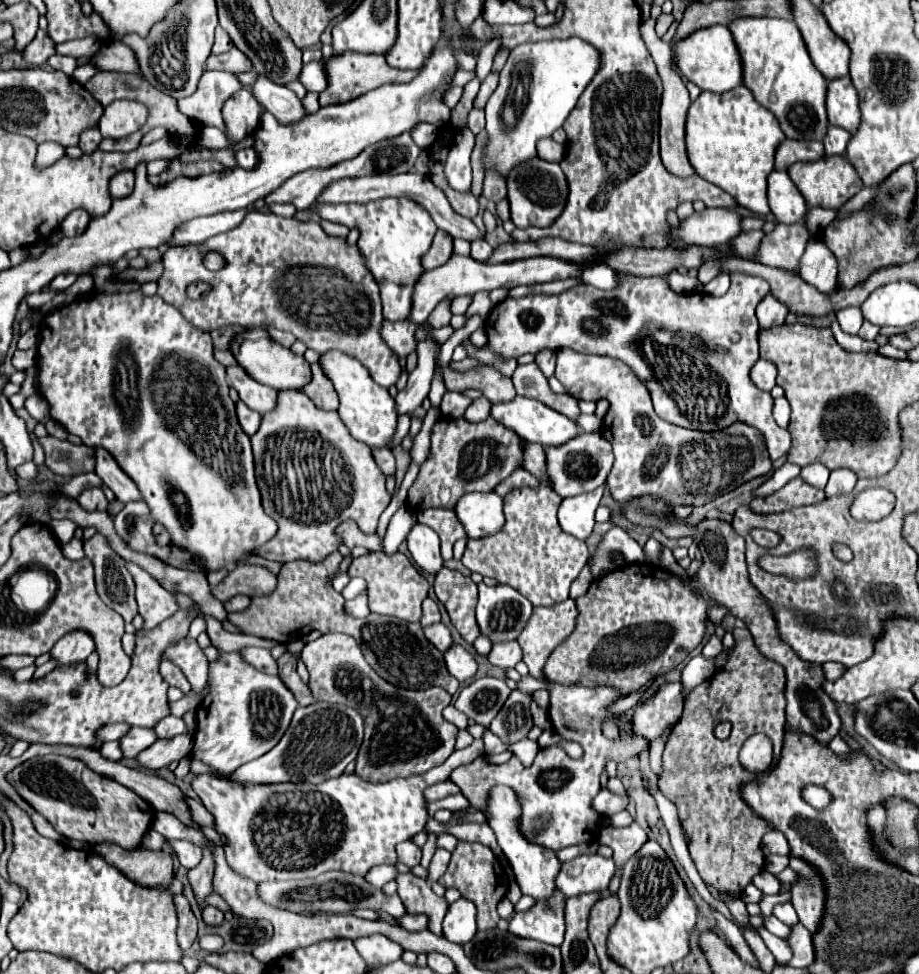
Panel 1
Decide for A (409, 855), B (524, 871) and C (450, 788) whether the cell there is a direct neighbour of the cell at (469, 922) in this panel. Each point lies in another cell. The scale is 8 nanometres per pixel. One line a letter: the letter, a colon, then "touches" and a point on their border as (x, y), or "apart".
A: apart
B: apart
C: apart

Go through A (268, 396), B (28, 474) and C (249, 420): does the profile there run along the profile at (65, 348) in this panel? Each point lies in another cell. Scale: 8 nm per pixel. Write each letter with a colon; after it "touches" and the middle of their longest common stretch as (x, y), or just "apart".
A: touches (226, 377)
B: apart
C: touches (239, 422)

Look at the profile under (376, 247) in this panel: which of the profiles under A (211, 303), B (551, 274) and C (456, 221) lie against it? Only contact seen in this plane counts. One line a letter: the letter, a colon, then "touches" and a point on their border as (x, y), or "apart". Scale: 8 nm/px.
A: touches (373, 278)
B: touches (413, 293)
C: touches (386, 196)

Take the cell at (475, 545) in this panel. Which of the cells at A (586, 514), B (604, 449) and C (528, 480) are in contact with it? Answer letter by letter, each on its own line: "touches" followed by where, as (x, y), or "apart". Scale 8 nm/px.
A: touches (562, 528)
B: touches (554, 491)
C: touches (522, 487)

